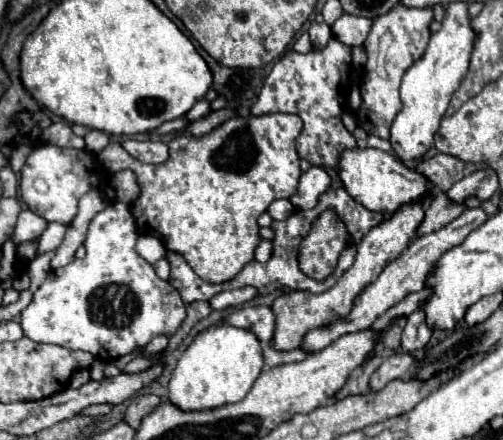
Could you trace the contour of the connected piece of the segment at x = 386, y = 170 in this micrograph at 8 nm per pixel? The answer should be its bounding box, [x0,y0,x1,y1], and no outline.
[338,148,430,212]

